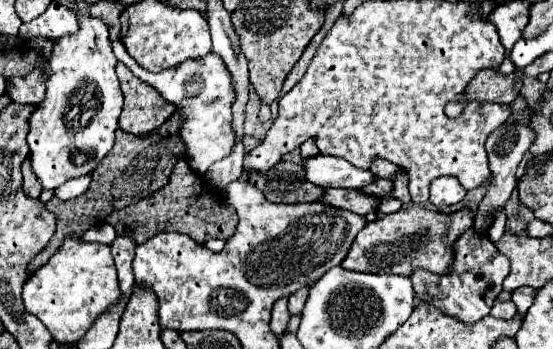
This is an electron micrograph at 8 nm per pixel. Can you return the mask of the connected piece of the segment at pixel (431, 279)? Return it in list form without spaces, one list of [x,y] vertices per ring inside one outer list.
[[[466,230],[454,244],[454,270],[450,276],[440,278],[428,270],[414,270],[412,284],[414,292],[422,302],[436,306],[446,316],[454,316],[462,324],[474,324],[486,318],[492,310],[494,298],[502,292],[502,282],[510,272],[508,260],[498,252],[488,236],[478,236],[476,230]]]

